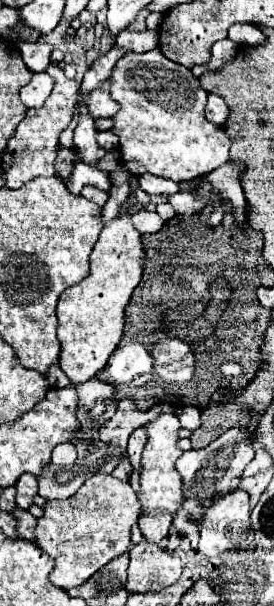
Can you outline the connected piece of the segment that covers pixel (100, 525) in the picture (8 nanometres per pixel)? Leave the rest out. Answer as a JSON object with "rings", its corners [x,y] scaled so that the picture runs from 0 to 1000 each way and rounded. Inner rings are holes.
{"rings":[[[354,779],[245,825],[172,825],[157,851],[135,855],[128,898],[201,924],[179,960],[223,974],[296,967],[361,937],[471,908],[478,868],[515,851],[515,832],[471,799],[412,782]]]}

